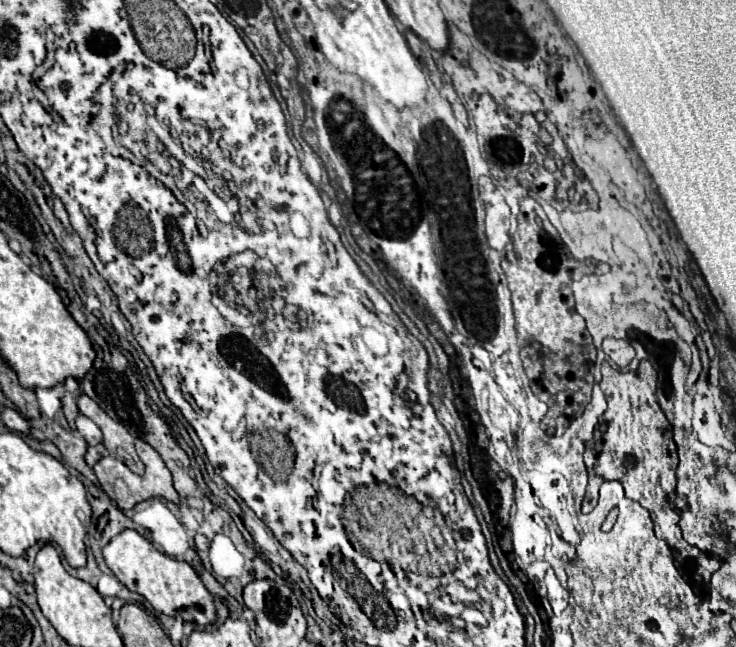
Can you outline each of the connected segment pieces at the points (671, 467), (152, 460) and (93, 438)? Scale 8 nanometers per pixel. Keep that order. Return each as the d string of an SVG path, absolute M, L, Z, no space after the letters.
M604 360L600 388L606 396L608 410L602 414L598 422L600 426L596 426L600 430L598 444L594 448L596 452L592 452L592 456L596 456L596 472L588 474L598 476L598 486L606 480L622 482L626 496L648 508L654 520L654 532L672 548L676 560L674 564L680 574L694 584L708 586L710 576L720 568L720 558L686 544L678 526L678 512L670 504L670 496L676 492L678 456L672 440L672 426L656 398L658 372L650 360L640 360L638 368L628 372L616 370L608 364L608 360Z
M140 438L136 440L136 452L138 452L140 460L146 466L144 476L136 476L122 460L116 460L114 456L108 456L108 458L102 458L100 462L96 462L96 466L92 470L94 470L94 474L96 474L96 478L98 478L100 486L102 486L102 490L118 504L120 510L134 508L138 502L144 502L144 500L154 498L154 496L160 496L160 498L166 498L168 502L178 504L180 496L178 496L176 488L172 486L172 474L166 468L166 464L160 458L160 454L150 444L144 444L144 440L140 440Z
M82 414L76 418L76 430L86 438L86 442L88 442L90 446L96 446L96 444L102 444L102 442L104 442L100 428L98 428L90 418L86 418L86 416L82 416Z

